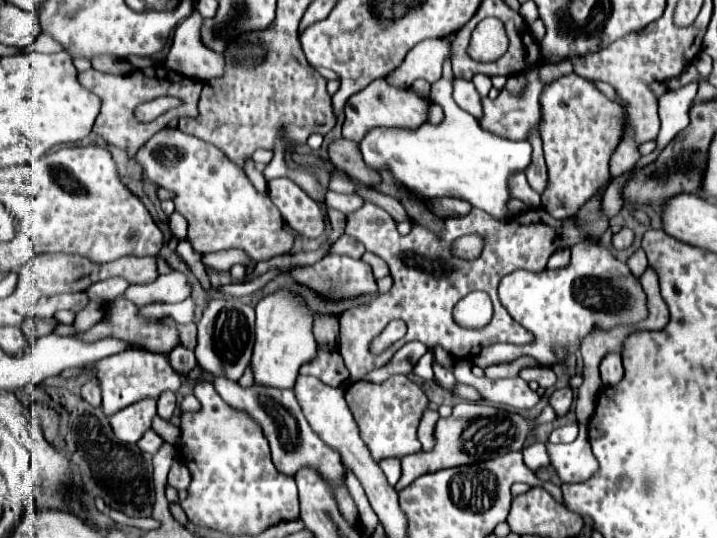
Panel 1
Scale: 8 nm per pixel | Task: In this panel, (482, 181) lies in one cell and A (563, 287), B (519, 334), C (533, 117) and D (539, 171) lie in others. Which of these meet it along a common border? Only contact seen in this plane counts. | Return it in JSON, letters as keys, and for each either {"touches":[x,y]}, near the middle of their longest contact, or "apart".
{"A":"apart","B":{"touches":[492,215]},"C":{"touches":[497,135]},"D":{"touches":[531,153]}}

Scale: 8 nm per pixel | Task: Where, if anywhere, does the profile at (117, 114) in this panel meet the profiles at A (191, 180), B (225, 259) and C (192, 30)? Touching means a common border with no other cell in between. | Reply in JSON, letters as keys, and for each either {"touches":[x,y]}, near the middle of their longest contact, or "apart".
{"A":{"touches":[151,137]},"B":"apart","C":{"touches":[182,73]}}

